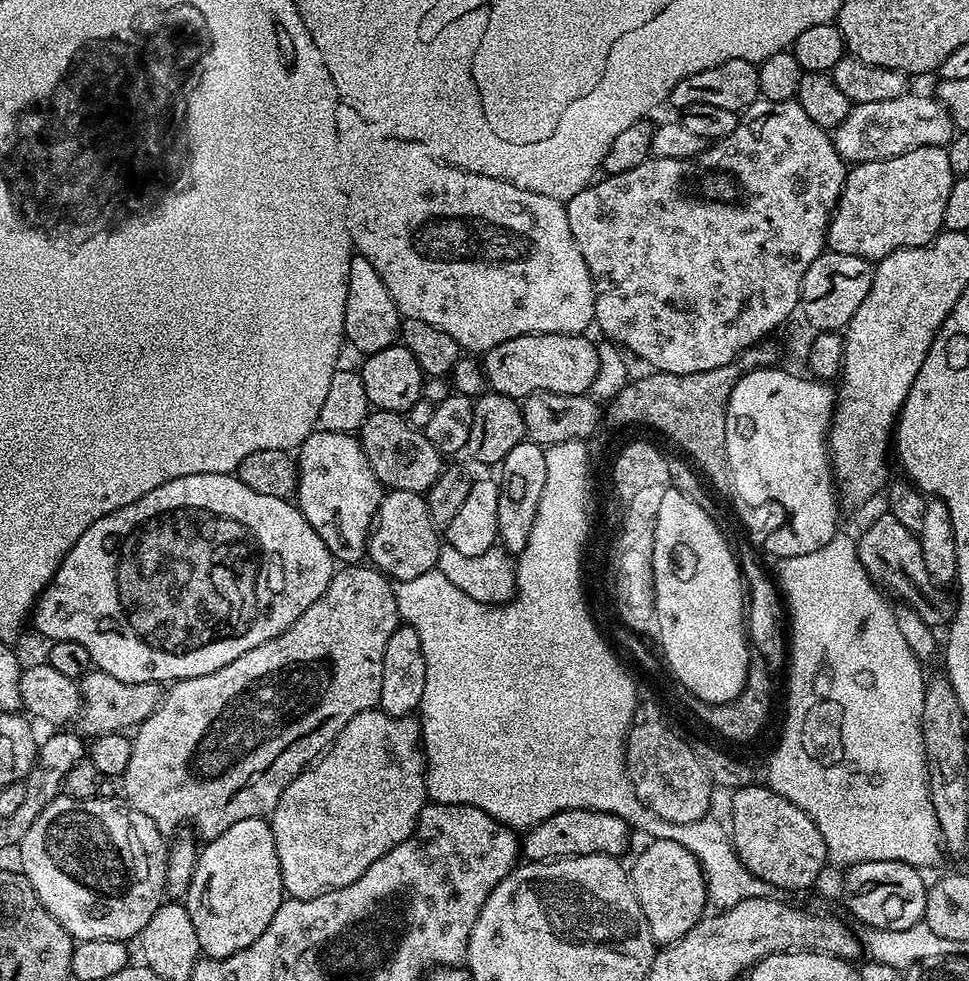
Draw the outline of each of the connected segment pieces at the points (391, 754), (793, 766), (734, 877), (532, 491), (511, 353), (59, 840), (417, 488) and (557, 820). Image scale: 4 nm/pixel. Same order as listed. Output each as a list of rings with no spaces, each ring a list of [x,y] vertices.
[[[374,707],[362,714],[354,714],[354,718],[346,722],[346,730],[338,734],[336,741],[325,748],[303,772],[298,773],[290,782],[290,786],[286,786],[286,790],[282,790],[282,798],[278,798],[274,810],[270,813],[274,846],[278,850],[278,866],[282,870],[282,886],[285,893],[293,900],[309,900],[318,898],[318,894],[350,886],[350,882],[358,882],[358,878],[362,878],[362,874],[366,874],[366,870],[370,870],[370,866],[374,866],[374,862],[378,862],[382,854],[394,850],[394,846],[401,844],[416,828],[416,820],[428,800],[428,788],[424,784],[425,771],[424,756],[416,756],[414,746],[404,746],[404,728],[396,722],[390,722],[387,713],[381,711],[379,707]]]
[[[838,534],[820,550],[810,554],[798,554],[798,558],[776,560],[774,580],[779,593],[783,597],[787,619],[790,621],[790,659],[786,665],[788,674],[788,713],[784,716],[784,729],[780,732],[780,741],[768,760],[767,787],[786,798],[798,810],[805,812],[818,826],[818,834],[826,842],[829,861],[834,865],[851,866],[862,862],[882,862],[897,860],[912,864],[915,868],[928,870],[931,864],[940,860],[942,841],[938,818],[934,814],[934,806],[928,801],[928,763],[924,760],[924,740],[920,737],[920,719],[922,718],[922,702],[924,701],[925,673],[920,673],[922,662],[906,646],[906,641],[898,631],[896,616],[892,613],[892,604],[884,601],[885,593],[881,591],[875,580],[868,575],[856,553],[856,540],[853,537]]]
[[[712,814],[703,816],[696,819],[694,823],[674,823],[672,828],[676,828],[676,832],[672,832],[671,839],[690,850],[698,858],[704,881],[707,882],[709,905],[717,911],[724,911],[747,898],[770,898],[774,892],[772,884],[762,882],[757,876],[745,870],[744,864],[733,850],[731,833],[727,825],[725,823],[723,825],[714,816]]]
[[[530,439],[521,440],[504,461],[499,464],[498,483],[498,540],[509,554],[519,554],[530,542],[530,530],[534,530],[534,518],[538,514],[538,502],[542,502],[542,489],[546,486],[546,454],[544,448]]]
[[[531,332],[510,338],[489,352],[483,353],[484,377],[491,391],[523,401],[535,392],[574,394],[583,396],[592,392],[592,383],[598,375],[599,350],[584,334],[550,334]]]
[[[63,794],[56,796],[54,802],[50,802],[50,806],[46,806],[46,810],[42,810],[42,814],[38,814],[38,818],[34,818],[34,826],[30,826],[30,830],[26,830],[26,838],[22,838],[22,842],[18,845],[21,864],[19,867],[30,882],[30,886],[34,886],[34,890],[40,901],[46,906],[46,910],[50,910],[52,917],[77,941],[122,940],[128,942],[131,941],[131,936],[132,939],[139,937],[146,922],[150,922],[150,918],[154,918],[154,910],[158,910],[158,906],[165,899],[169,847],[166,845],[165,833],[160,832],[158,826],[154,826],[154,822],[150,822],[150,818],[146,818],[146,814],[142,814],[142,810],[134,810],[131,804],[121,802],[119,799],[117,799],[118,801],[100,799],[75,800]]]
[[[369,411],[358,431],[358,439],[374,474],[385,489],[427,493],[446,467],[445,457],[424,437],[421,429],[408,424],[399,412]]]
[[[562,810],[522,836],[522,856],[525,861],[563,860],[566,856],[615,856],[628,844],[630,829],[622,818],[598,810]]]

